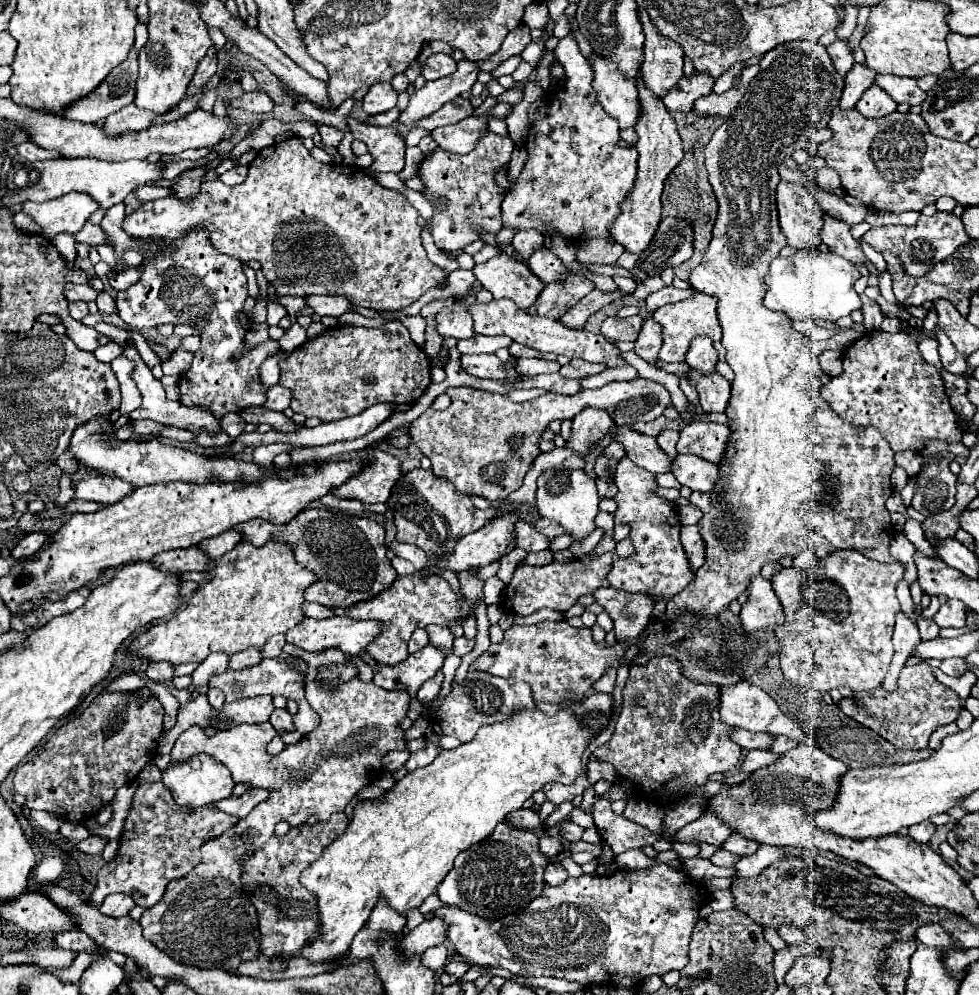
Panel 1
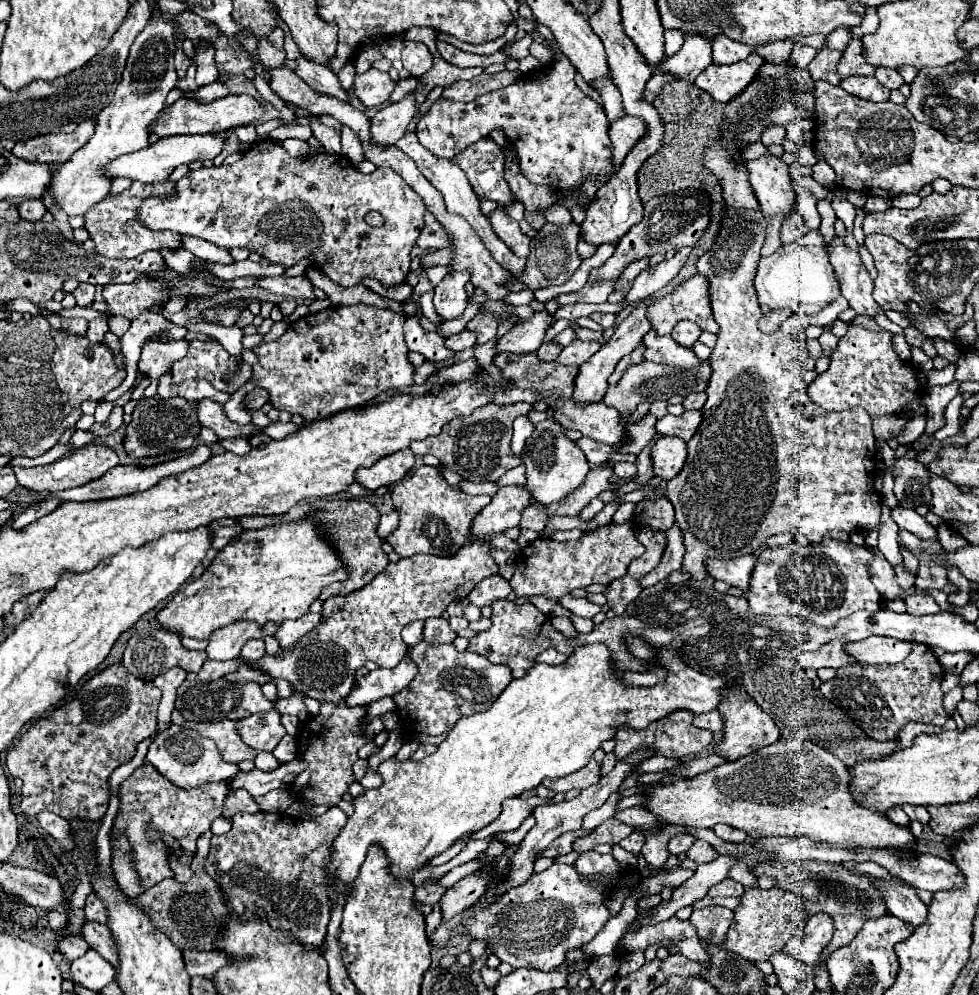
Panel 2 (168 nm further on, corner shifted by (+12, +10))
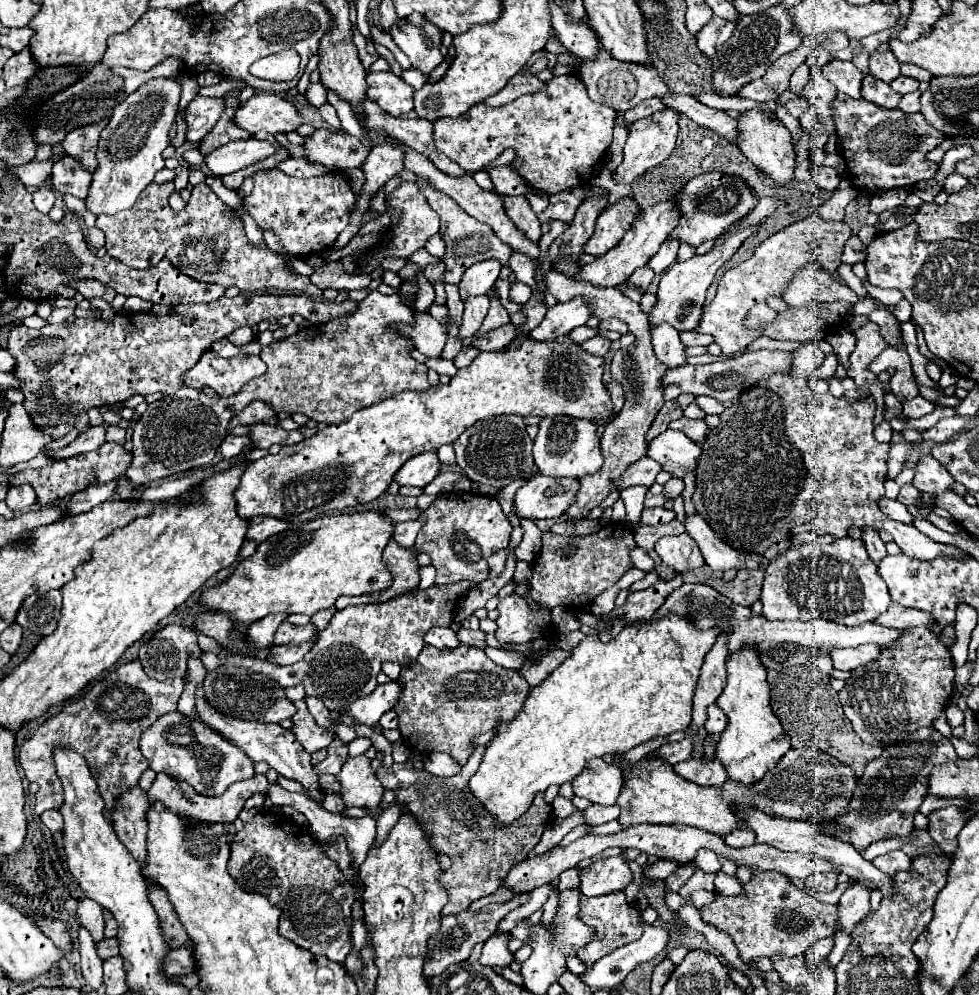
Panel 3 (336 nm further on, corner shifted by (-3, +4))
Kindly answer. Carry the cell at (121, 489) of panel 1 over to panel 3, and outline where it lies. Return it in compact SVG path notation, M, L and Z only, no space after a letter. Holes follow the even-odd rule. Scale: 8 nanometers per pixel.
M105 442L103 446L99 446L99 450L95 452L87 452L87 454L79 454L67 460L59 460L53 462L51 466L45 468L37 468L37 470L23 470L17 472L11 480L11 486L19 486L19 484L31 484L33 490L37 492L37 502L41 506L55 502L59 498L65 498L69 494L75 494L79 490L85 490L91 484L103 484L109 482L113 478L119 478L127 472L131 464L131 454L125 452L125 448L121 444L113 444L113 442Z

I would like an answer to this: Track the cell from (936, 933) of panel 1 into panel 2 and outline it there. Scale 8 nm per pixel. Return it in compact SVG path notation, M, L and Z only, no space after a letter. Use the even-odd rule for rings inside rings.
M876 878L876 884L884 888L884 900L888 910L892 912L892 916L908 922L910 926L920 926L924 924L926 916L928 916L928 906L916 896L916 892L912 888Z

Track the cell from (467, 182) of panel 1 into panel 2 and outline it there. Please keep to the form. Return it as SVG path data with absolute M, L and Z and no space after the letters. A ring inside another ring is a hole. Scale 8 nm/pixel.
M492 138L470 144L464 152L452 158L452 162L466 172L480 200L494 200L500 206L514 202L514 196L504 180L502 148Z

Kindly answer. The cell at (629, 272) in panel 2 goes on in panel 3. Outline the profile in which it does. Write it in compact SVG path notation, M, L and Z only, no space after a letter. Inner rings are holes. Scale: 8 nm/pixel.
M675 238L663 242L663 246L659 248L659 252L651 258L649 268L651 268L655 274L665 272L665 270L675 262L675 258L677 258L677 250L679 250L679 242L675 242Z

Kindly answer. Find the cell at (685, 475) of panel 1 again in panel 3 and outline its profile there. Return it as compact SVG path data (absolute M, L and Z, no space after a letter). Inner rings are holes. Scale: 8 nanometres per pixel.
M665 430L647 444L647 456L657 460L663 470L673 472L673 476L679 478L695 470L699 454L701 448L679 430Z

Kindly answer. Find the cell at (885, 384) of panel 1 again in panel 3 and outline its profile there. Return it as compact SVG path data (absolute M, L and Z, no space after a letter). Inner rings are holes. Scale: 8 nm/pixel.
M867 322L865 326L857 328L853 332L853 336L857 338L857 344L855 344L855 350L849 356L851 368L847 370L847 374L855 380L857 388L861 390L861 398L869 396L867 394L867 384L879 384L881 388L889 388L889 384L881 384L877 380L877 374L867 370L869 362L875 360L879 356L879 352L883 352L887 348L885 340L879 334L879 326L875 326L873 322Z

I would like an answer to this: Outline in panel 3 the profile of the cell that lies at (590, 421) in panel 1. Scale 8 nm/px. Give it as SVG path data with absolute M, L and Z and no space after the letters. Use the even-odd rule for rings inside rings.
M741 226L741 228L729 228L725 232L725 238L715 244L707 254L703 256L693 256L685 262L675 262L673 266L669 266L659 282L659 290L657 290L657 306L653 308L653 312L649 314L649 322L651 324L659 324L659 322L669 322L671 326L675 326L679 332L681 330L695 330L699 326L699 318L703 316L703 304L705 304L705 292L711 286L717 270L739 250L739 246L743 244L743 240L747 240L751 234L755 234L759 230L759 226Z

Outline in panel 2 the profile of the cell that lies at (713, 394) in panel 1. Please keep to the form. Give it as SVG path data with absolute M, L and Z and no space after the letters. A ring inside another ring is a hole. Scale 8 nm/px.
M648 332L644 336L646 352L644 358L656 364L666 364L672 368L698 368L702 360L694 354L694 350L688 350L674 342L670 336L656 336L656 332Z

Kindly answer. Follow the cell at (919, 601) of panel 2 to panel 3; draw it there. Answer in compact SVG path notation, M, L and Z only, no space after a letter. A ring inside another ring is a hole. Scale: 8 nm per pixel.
M891 604L887 608L885 614L881 614L879 618L875 618L875 622L879 622L881 626L891 626L897 630L905 630L911 626L931 626L931 614L921 612L921 610L913 610L913 608L903 608L899 604Z

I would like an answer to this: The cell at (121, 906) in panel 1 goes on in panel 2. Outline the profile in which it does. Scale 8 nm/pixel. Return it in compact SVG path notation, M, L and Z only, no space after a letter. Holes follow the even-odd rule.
M92 892L86 898L86 906L84 906L84 914L86 920L98 922L98 924L106 924L108 922L108 908L104 908L104 900L100 900L100 896L96 896L96 892Z

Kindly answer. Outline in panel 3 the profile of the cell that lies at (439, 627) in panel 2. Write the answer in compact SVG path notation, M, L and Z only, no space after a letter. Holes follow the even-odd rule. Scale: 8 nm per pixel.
M461 628L461 630L457 632L457 638L459 638L461 644L475 646L475 648L487 648L485 632L481 632L481 630L465 630L465 628Z

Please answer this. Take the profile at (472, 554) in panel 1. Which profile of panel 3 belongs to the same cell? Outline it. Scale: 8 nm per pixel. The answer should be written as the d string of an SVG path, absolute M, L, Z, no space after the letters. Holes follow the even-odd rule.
M535 474L515 494L515 514L519 518L559 518L579 490L581 478L551 478Z

